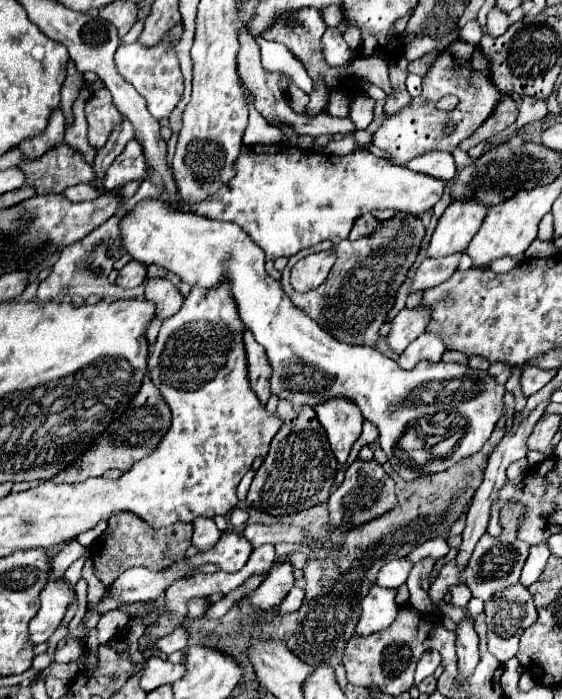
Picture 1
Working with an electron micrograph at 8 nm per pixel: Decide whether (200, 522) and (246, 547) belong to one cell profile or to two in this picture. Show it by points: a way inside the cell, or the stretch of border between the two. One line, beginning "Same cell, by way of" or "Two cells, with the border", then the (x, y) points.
Two cells, with the border (201, 552), (206, 552), (206, 550), (214, 548), (214, 546), (218, 543), (218, 540), (220, 540), (220, 538), (222, 537), (223, 533)

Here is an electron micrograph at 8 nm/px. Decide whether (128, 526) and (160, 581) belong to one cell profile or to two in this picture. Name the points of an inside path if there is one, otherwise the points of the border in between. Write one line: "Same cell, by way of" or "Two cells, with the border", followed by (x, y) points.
Two cells, with the border (108, 588), (128, 568), (144, 567), (153, 571), (165, 571), (165, 569), (168, 569)

